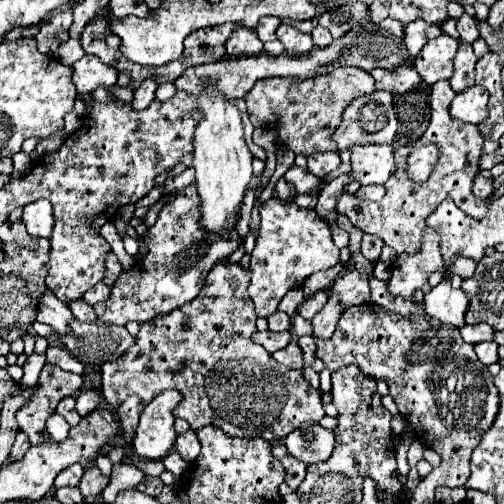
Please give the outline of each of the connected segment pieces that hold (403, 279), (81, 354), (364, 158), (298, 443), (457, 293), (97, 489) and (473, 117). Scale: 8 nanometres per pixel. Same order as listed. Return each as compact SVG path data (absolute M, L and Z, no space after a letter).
M431 227L425 229L423 239L421 239L421 249L417 255L401 253L391 267L391 277L389 277L389 291L393 295L401 295L405 299L411 299L411 295L421 289L429 275L443 269L443 257L439 251L439 239L433 233Z
M73 319L69 327L73 331L73 337L71 333L59 335L59 341L73 357L83 363L103 365L105 361L115 361L133 345L133 335L129 335L125 327L105 325L99 319L93 323Z
M353 145L351 165L361 185L385 185L397 171L391 145Z
M305 423L285 437L285 447L291 457L311 465L327 461L333 451L333 431L323 429L319 423Z
M441 281L437 287L425 293L423 307L429 317L439 319L441 323L463 327L463 317L469 307L469 299L461 289L455 289L449 281Z
M95 465L85 467L85 475L79 483L79 489L83 495L99 495L109 483L109 477L103 477L101 471Z
M471 85L469 89L457 93L451 101L451 115L465 123L479 125L487 119L487 91L481 85Z

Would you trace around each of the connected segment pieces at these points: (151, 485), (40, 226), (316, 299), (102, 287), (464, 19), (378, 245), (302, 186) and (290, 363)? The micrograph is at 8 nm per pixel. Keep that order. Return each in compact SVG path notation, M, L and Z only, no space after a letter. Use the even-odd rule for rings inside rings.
M145 477L145 479L143 479L135 489L141 491L141 493L145 493L145 495L157 497L157 495L161 493L163 487L165 487L165 485L163 485L163 481L161 481L159 477Z
M47 199L37 203L29 203L25 207L25 227L31 237L45 237L49 239L53 229L53 209Z
M319 291L315 295L311 295L309 299L305 299L305 303L299 307L299 315L305 319L313 319L313 315L317 311L321 311L321 307L327 303L329 299L329 291Z
M99 281L95 287L91 287L91 289L83 295L83 299L85 299L85 303L95 305L95 303L101 303L101 301L109 299L109 293L111 293L111 287L109 287L107 283Z
M463 13L463 15L457 19L457 31L459 31L459 39L461 39L463 43L473 43L473 41L479 37L475 17L469 17L467 13Z
M363 235L363 241L361 241L361 253L363 253L365 259L377 261L379 255L381 255L381 249L383 249L381 239L377 239L375 235Z
M291 167L287 173L285 173L285 179L289 181L289 183L293 183L295 187L297 187L297 191L299 193L315 193L315 191L319 191L319 189L323 189L325 187L325 179L319 179L319 177L315 177L315 175L311 175L309 171L301 171L299 167Z
M291 341L289 347L273 353L273 359L283 363L283 365L287 365L287 367L293 367L293 369L301 369L303 367L303 351L295 341Z

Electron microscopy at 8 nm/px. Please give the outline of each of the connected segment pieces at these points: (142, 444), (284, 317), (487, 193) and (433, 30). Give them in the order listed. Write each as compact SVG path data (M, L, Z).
M163 391L145 407L139 419L137 435L133 439L133 451L145 459L163 459L177 439L173 429L173 407L181 401L177 391Z
M275 311L273 315L267 317L269 321L269 329L279 333L279 331L289 331L291 329L291 317L287 313L281 313L281 311Z
M477 175L475 177L475 183L473 183L473 193L479 199L489 199L491 197L491 191L493 191L493 181L491 179L485 179L483 175Z
M413 21L409 25L405 25L405 47L411 55L411 59L415 59L421 51L421 47L429 41L439 37L443 31L439 25L433 23L425 23L425 21Z

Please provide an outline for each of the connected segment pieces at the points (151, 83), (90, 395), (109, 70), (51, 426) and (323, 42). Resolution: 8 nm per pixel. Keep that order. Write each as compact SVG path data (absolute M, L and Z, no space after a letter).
M145 79L145 83L141 83L139 89L135 91L133 109L143 111L145 107L149 107L149 103L155 99L155 89L157 89L157 81L155 79Z
M95 389L83 391L83 393L79 393L79 397L77 397L77 413L79 413L81 417L89 415L91 411L95 411L99 405L101 405L101 395L99 395L99 391L95 391Z
M85 55L73 63L73 83L79 95L89 93L99 85L113 87L117 83L117 71L113 71L113 67L105 67L95 55Z
M51 415L47 419L47 435L53 441L61 441L65 439L65 435L69 433L69 423L65 423L65 419L61 419L61 415Z
M317 27L315 31L311 31L311 37L313 37L313 43L315 43L317 47L329 47L331 41L333 41L331 33L329 33L327 29L323 29L323 27Z

